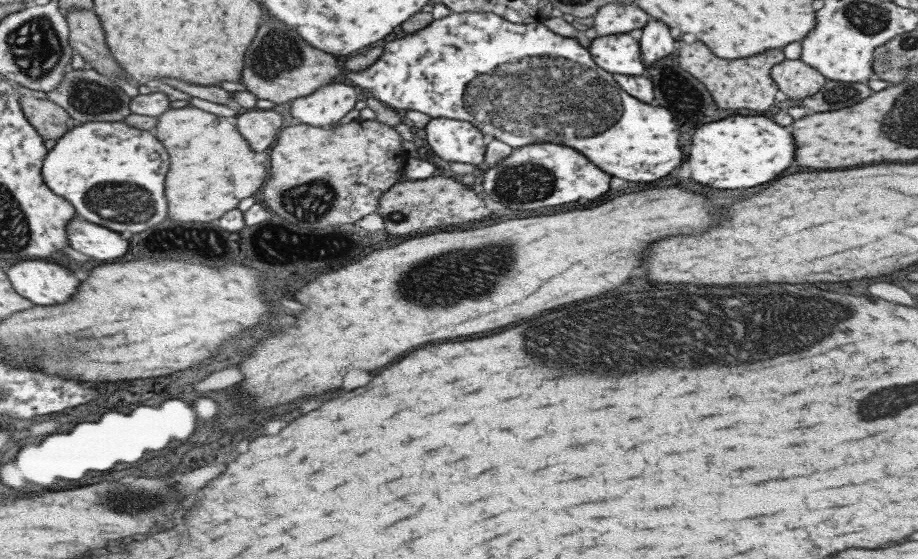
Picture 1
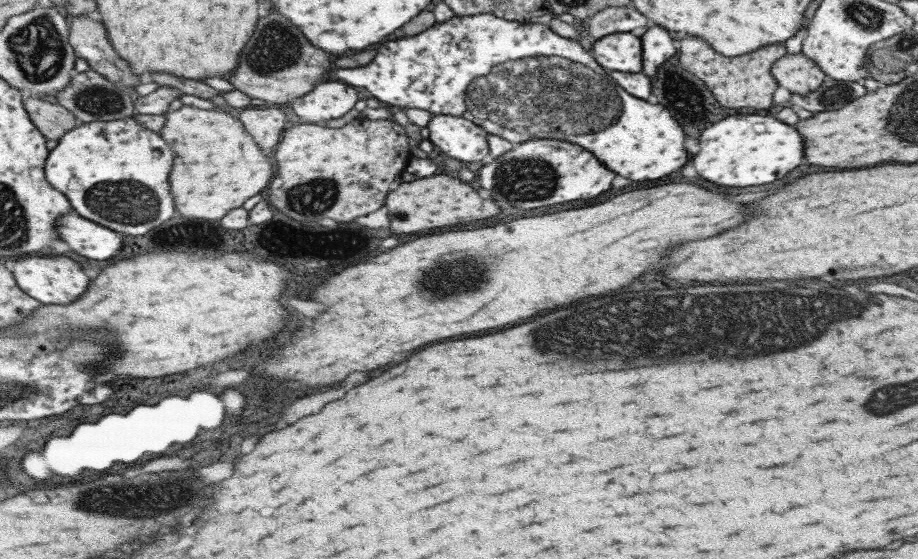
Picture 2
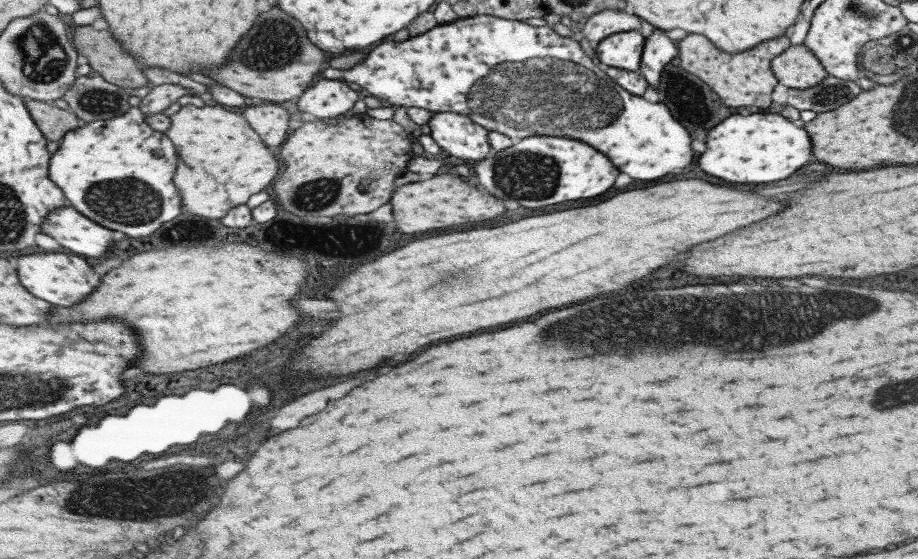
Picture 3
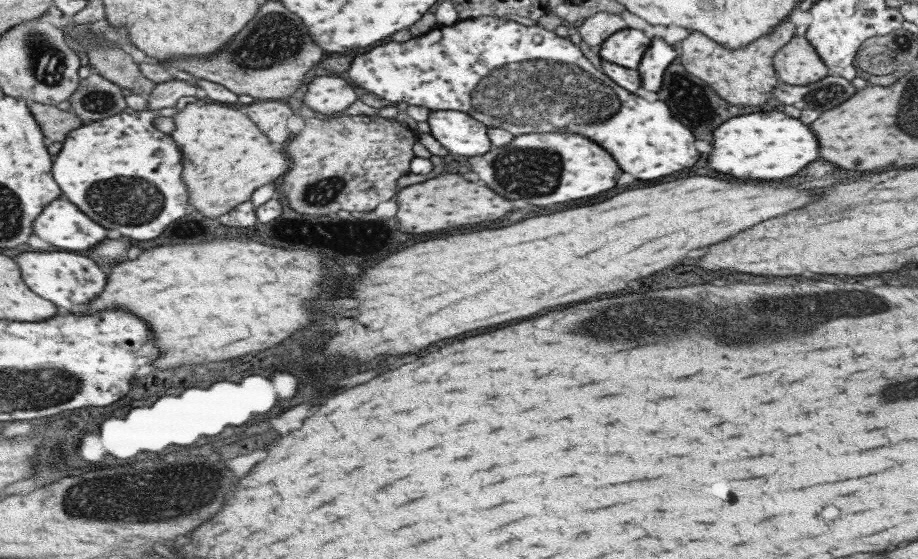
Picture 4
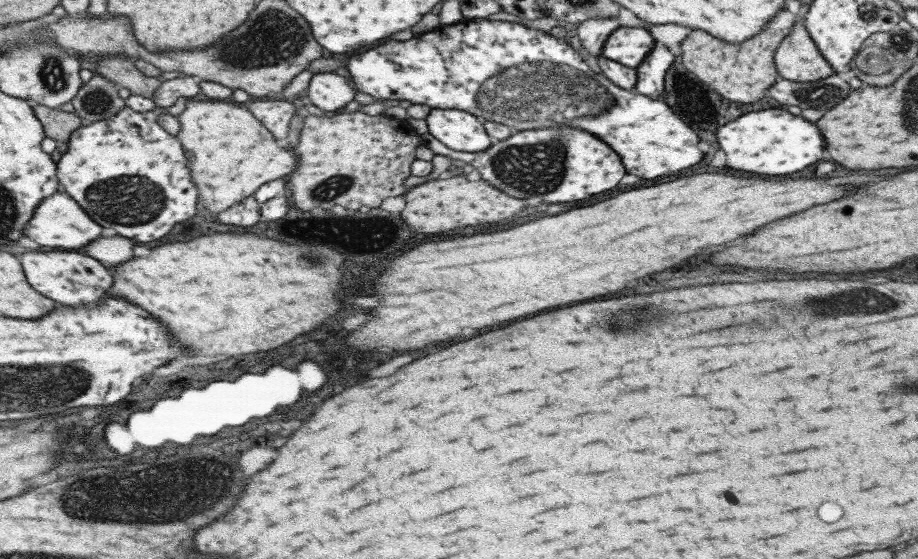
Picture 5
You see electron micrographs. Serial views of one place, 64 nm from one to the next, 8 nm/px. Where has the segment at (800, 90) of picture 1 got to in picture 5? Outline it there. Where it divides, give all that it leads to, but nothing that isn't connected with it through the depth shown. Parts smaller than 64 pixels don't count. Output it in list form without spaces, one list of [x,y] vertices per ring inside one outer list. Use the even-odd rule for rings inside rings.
[[[800,2],[791,30],[773,55],[773,62],[779,78],[791,82],[813,82],[835,74],[813,44],[804,26],[808,3]]]

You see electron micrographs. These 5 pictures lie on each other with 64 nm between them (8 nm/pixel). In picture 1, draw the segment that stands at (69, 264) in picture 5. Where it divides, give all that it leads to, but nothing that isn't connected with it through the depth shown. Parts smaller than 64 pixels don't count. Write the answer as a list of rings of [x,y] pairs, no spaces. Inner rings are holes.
[[[29,260],[5,270],[11,288],[37,306],[65,302],[81,283],[71,271],[52,260]]]

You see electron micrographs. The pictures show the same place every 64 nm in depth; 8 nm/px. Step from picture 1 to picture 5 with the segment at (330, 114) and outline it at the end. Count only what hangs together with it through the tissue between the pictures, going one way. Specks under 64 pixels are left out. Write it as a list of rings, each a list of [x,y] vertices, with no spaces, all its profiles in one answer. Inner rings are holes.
[[[343,72],[315,73],[306,88],[307,101],[314,107],[333,112],[353,100],[354,88]]]

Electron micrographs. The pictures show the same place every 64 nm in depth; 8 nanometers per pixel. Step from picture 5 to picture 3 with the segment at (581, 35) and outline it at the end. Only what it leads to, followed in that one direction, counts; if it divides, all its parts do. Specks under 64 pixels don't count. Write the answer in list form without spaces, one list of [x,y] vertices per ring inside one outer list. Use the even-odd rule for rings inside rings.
[[[600,10],[587,18],[580,32],[588,40],[590,47],[594,48],[606,36],[636,30],[641,24],[641,18],[635,14],[627,14],[621,10]]]

